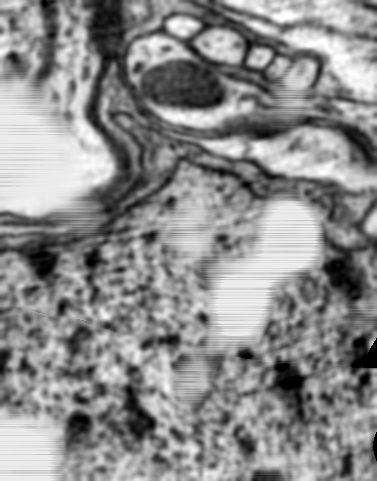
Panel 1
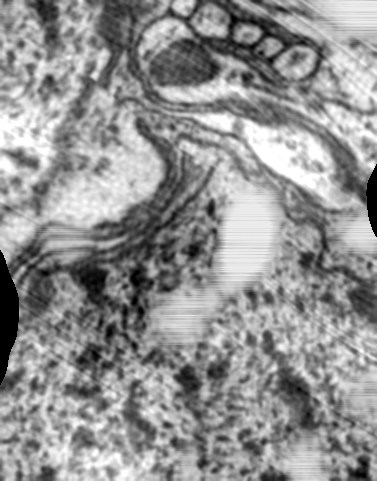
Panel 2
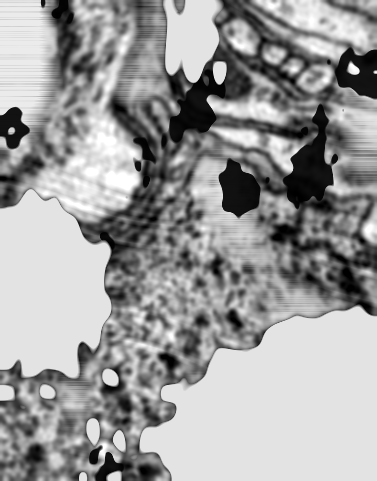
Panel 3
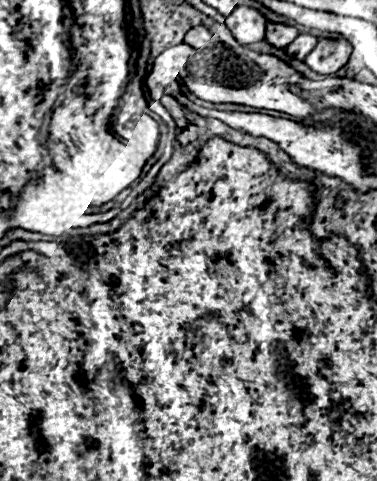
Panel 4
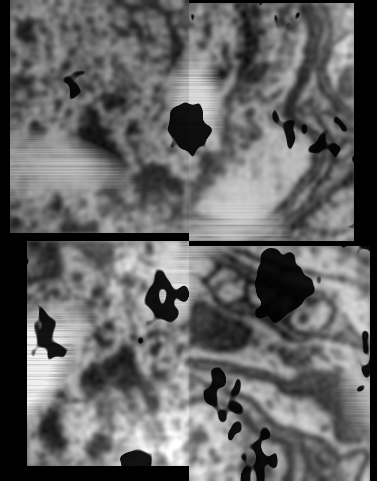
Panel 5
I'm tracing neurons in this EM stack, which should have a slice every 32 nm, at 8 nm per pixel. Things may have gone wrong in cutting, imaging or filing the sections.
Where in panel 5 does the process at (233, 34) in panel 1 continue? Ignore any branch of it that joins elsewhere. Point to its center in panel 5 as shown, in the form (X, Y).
(230, 286)

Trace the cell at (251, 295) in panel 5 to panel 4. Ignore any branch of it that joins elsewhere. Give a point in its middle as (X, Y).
(280, 36)

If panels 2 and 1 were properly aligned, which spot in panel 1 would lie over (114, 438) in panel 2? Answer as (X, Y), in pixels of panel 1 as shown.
(114, 425)

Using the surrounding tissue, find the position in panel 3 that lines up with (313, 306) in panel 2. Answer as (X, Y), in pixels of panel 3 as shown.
(291, 288)

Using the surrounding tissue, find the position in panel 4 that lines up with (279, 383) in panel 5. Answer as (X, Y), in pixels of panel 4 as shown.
(298, 123)

